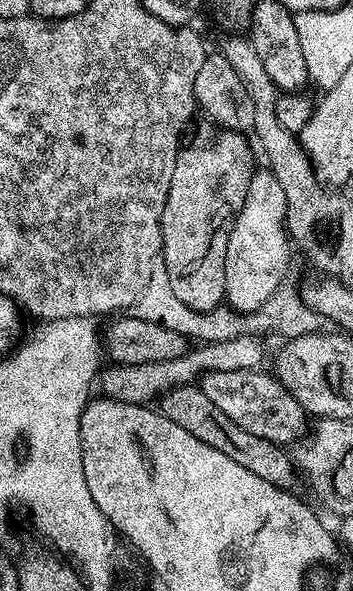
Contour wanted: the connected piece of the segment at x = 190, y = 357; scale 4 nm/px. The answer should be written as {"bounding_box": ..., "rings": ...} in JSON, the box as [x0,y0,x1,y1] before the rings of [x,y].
{"bounding_box":[101,335,263,405],"rings":[[[242,335],[237,336],[235,338],[229,338],[228,341],[213,341],[211,343],[200,343],[198,346],[199,348],[192,347],[185,353],[181,358],[173,358],[172,360],[162,360],[161,362],[149,362],[148,364],[116,364],[112,363],[110,365],[111,368],[104,367],[101,372],[101,380],[103,376],[103,388],[108,397],[113,400],[120,400],[121,402],[125,402],[126,404],[141,404],[146,405],[148,402],[154,401],[156,398],[162,397],[163,393],[168,392],[170,388],[176,388],[177,386],[181,386],[182,384],[195,384],[196,381],[202,377],[203,373],[205,372],[216,372],[217,370],[225,370],[228,372],[229,370],[249,370],[250,368],[258,369],[260,367],[259,364],[263,360],[263,340],[260,339],[258,335]]]}

